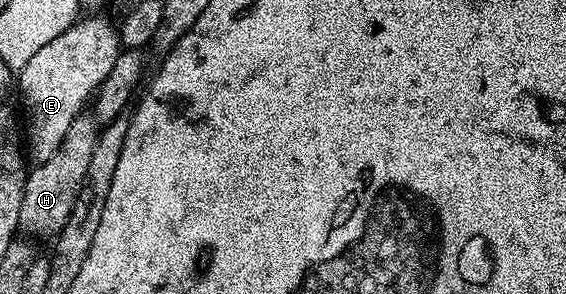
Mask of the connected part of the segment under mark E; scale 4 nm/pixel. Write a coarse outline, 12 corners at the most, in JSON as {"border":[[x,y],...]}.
{"border":[[84,17],[17,74],[31,164],[56,153],[121,36]]}

